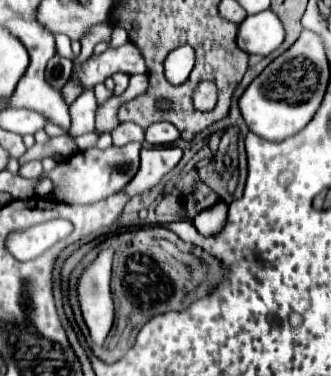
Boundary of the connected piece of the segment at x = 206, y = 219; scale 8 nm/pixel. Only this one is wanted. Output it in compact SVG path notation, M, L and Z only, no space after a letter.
M218 202L216 206L200 212L194 218L194 226L202 236L214 236L226 226L226 214L228 214L228 206L224 202Z

